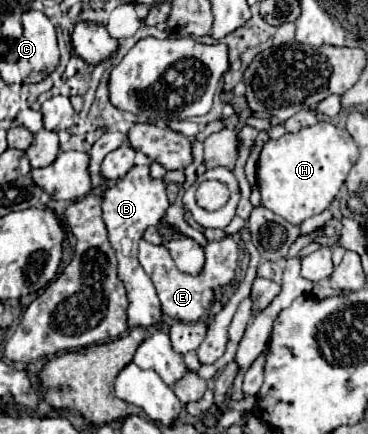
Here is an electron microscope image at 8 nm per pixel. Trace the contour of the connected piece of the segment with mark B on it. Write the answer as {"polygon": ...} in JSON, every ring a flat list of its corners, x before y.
{"polygon":[[132,167,130,173,116,183,116,187,112,187,104,193,104,201,102,201,104,223,106,223,106,229,110,235,110,243,118,257,118,277,124,283,124,287,128,291,128,299,130,299,130,307,128,307,128,325,130,327,150,327,150,325,158,323,158,319,162,315,154,285,152,285,150,277,144,273,142,265,138,263,138,243,140,243,146,227,152,223,150,221,152,213,148,211,148,207,152,205,152,195,156,195,156,199,158,199,156,215,158,215,158,223,160,223,170,205,170,201,166,197,166,185,160,179,152,179,148,167]]}

